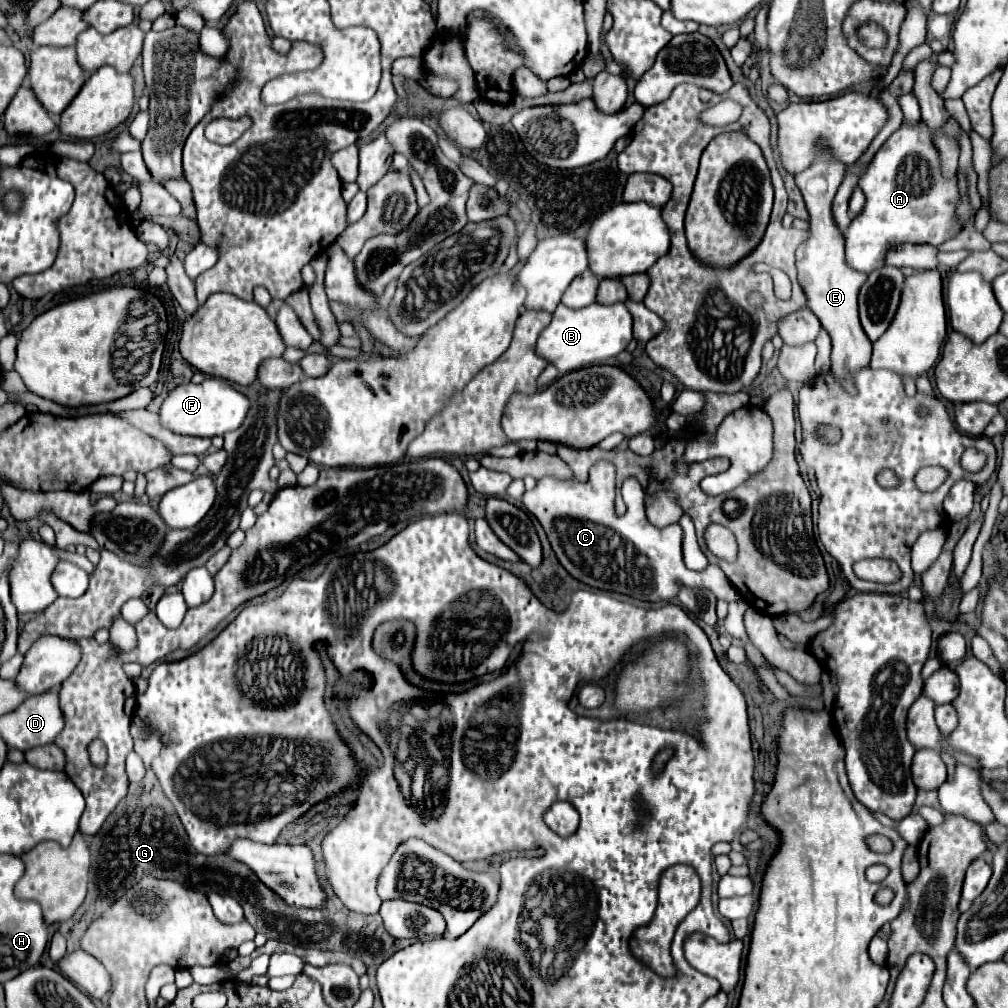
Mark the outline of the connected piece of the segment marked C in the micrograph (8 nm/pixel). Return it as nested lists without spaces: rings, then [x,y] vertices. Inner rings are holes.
[[[542,477],[542,479],[538,479],[538,483],[532,491],[526,491],[522,495],[524,507],[540,521],[560,565],[574,579],[578,579],[594,589],[614,591],[614,593],[622,593],[622,595],[628,595],[628,597],[634,597],[640,601],[652,601],[652,603],[674,599],[680,589],[678,581],[686,587],[706,587],[718,599],[726,599],[726,601],[738,599],[736,589],[732,587],[732,583],[728,581],[724,571],[720,571],[718,565],[708,565],[704,571],[692,571],[684,565],[684,557],[682,557],[684,531],[680,525],[668,525],[664,529],[654,527],[646,519],[644,501],[642,501],[642,513],[624,513],[622,517],[618,517],[614,513],[614,495],[612,497],[600,495],[598,491],[594,491],[594,483],[596,481],[592,481],[592,479],[582,483],[578,479],[560,481],[558,477]]]

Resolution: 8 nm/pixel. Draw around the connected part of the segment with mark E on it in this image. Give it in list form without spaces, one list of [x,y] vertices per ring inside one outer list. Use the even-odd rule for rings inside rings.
[[[822,155],[810,169],[796,175],[796,185],[800,187],[808,213],[810,213],[810,233],[812,237],[798,247],[796,251],[796,267],[798,267],[798,281],[804,287],[808,297],[810,311],[820,319],[822,327],[828,331],[832,339],[832,373],[840,381],[842,389],[850,395],[856,395],[854,375],[870,365],[872,343],[868,341],[864,329],[858,321],[858,291],[860,285],[868,279],[868,273],[854,271],[846,265],[844,247],[842,247],[842,233],[834,225],[832,219],[832,199],[844,181],[846,165],[832,161],[828,155]]]

